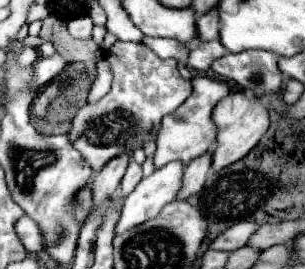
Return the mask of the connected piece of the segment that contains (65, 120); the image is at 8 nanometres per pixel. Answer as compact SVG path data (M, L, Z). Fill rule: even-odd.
M81 62L71 63L65 68L64 76L74 78L73 84L49 106L47 116L35 120L37 132L51 136L51 134L67 134L71 128L71 120L79 108L85 106L87 94L91 90L91 80L83 76L85 66Z

